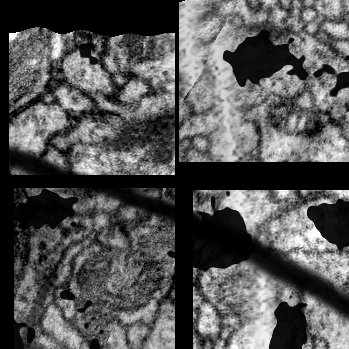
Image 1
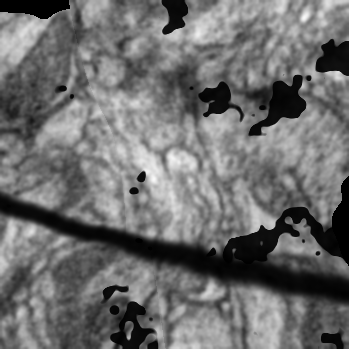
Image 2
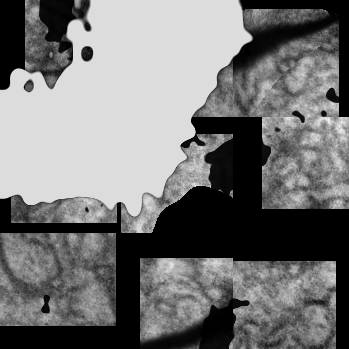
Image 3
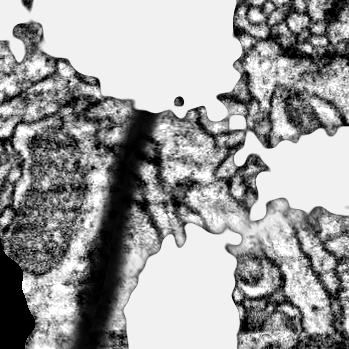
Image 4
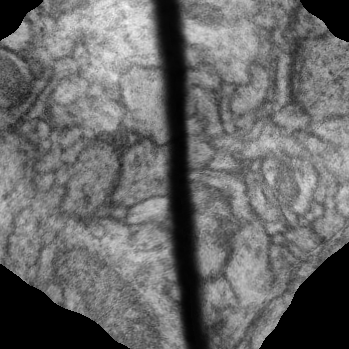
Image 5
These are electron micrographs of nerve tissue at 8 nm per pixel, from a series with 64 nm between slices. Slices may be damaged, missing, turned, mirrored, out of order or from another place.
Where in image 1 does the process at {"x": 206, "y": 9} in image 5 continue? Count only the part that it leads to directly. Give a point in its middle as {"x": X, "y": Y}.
{"x": 289, "y": 130}

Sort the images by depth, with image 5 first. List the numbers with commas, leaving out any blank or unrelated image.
5, 4, 3, 2, 1

